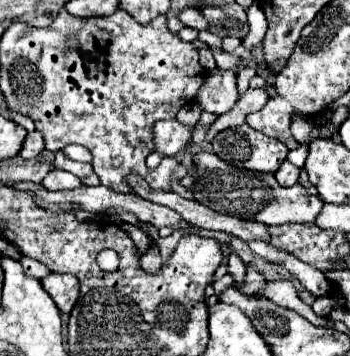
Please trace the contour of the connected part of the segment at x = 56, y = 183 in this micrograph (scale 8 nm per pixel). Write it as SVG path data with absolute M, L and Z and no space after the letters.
M53 168L41 182L47 190L71 190L71 188L77 188L81 182L77 176L65 172L65 170L57 170Z

